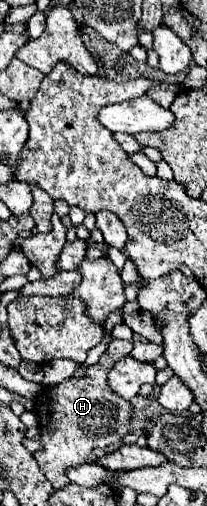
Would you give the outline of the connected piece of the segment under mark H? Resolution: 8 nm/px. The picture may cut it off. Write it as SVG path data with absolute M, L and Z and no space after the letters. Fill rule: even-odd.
M113 339L103 357L87 369L83 379L67 379L55 389L43 389L43 393L35 401L35 413L39 417L41 431L39 441L43 449L33 453L33 457L53 489L63 489L69 485L65 475L67 467L89 463L95 459L95 455L121 447L121 439L129 431L131 403L109 389L107 373L111 371L115 361L129 355L131 349L131 341Z

